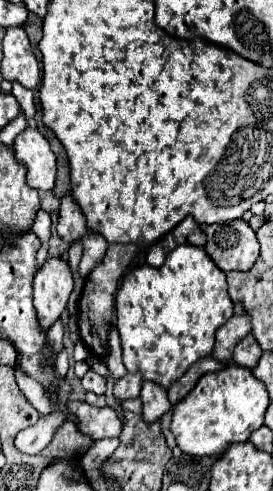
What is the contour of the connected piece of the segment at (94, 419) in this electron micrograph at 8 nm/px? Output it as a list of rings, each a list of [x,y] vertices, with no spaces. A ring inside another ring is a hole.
[[[71,402],[67,404],[67,408],[75,416],[79,432],[87,434],[93,440],[113,438],[121,434],[121,420],[109,406],[95,408],[87,402]]]

